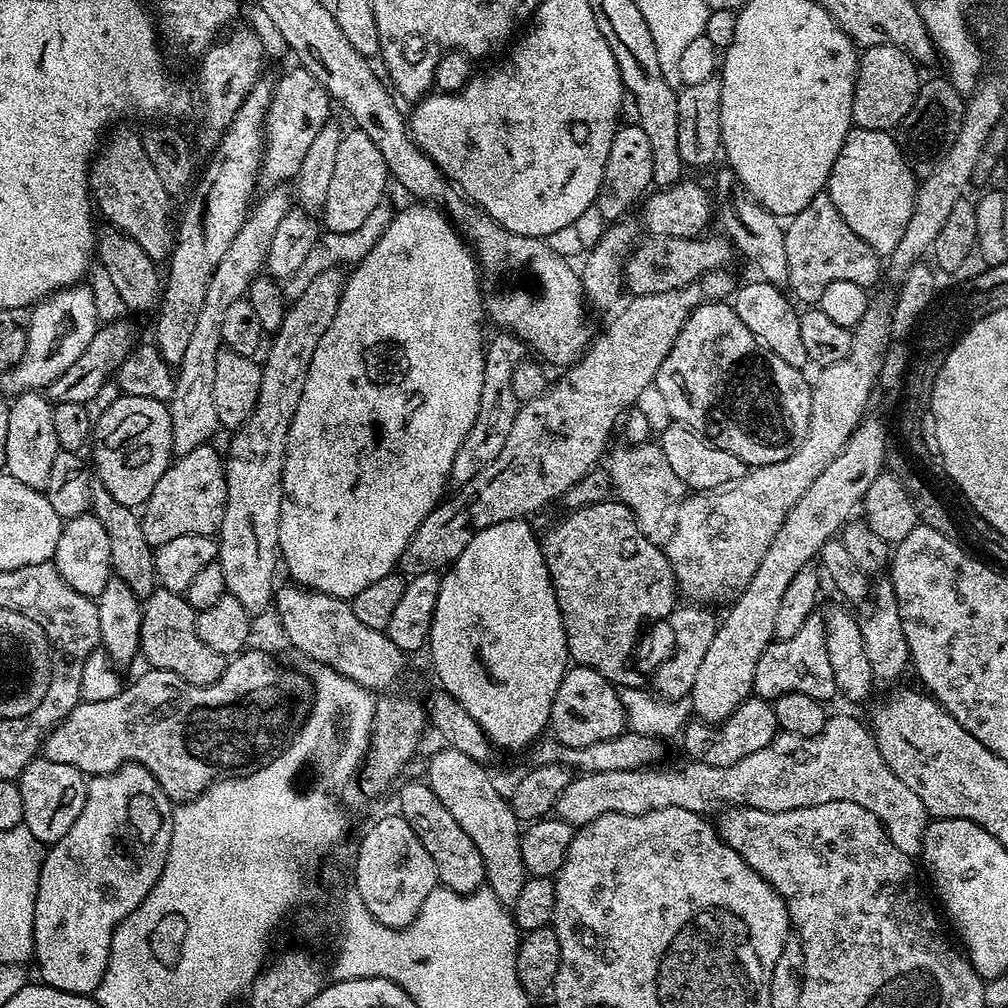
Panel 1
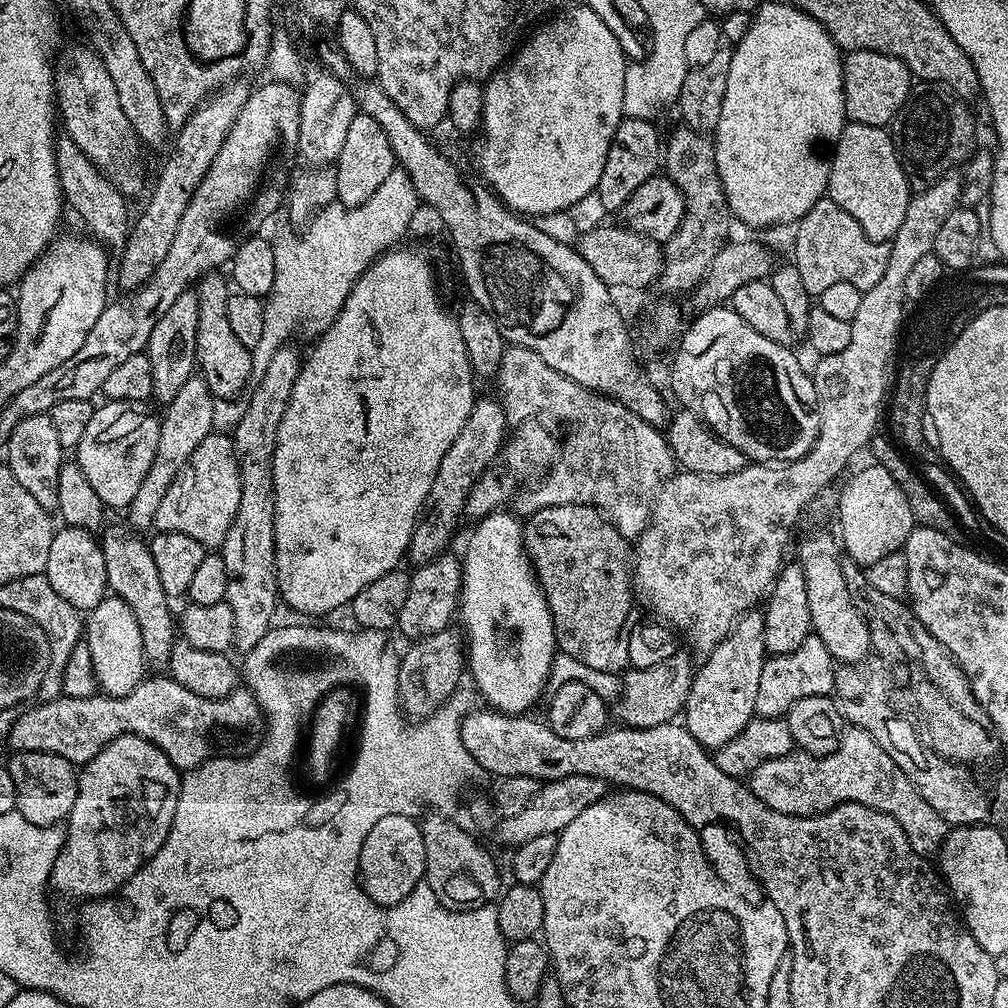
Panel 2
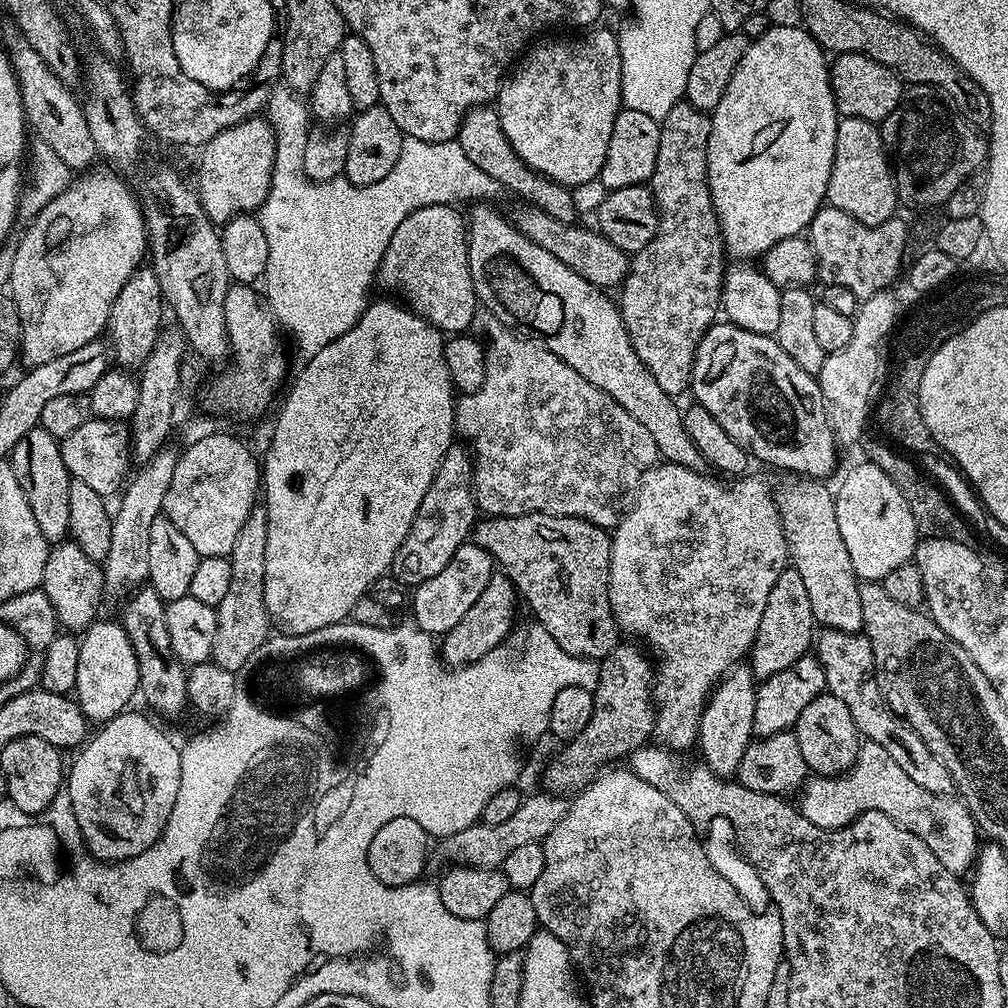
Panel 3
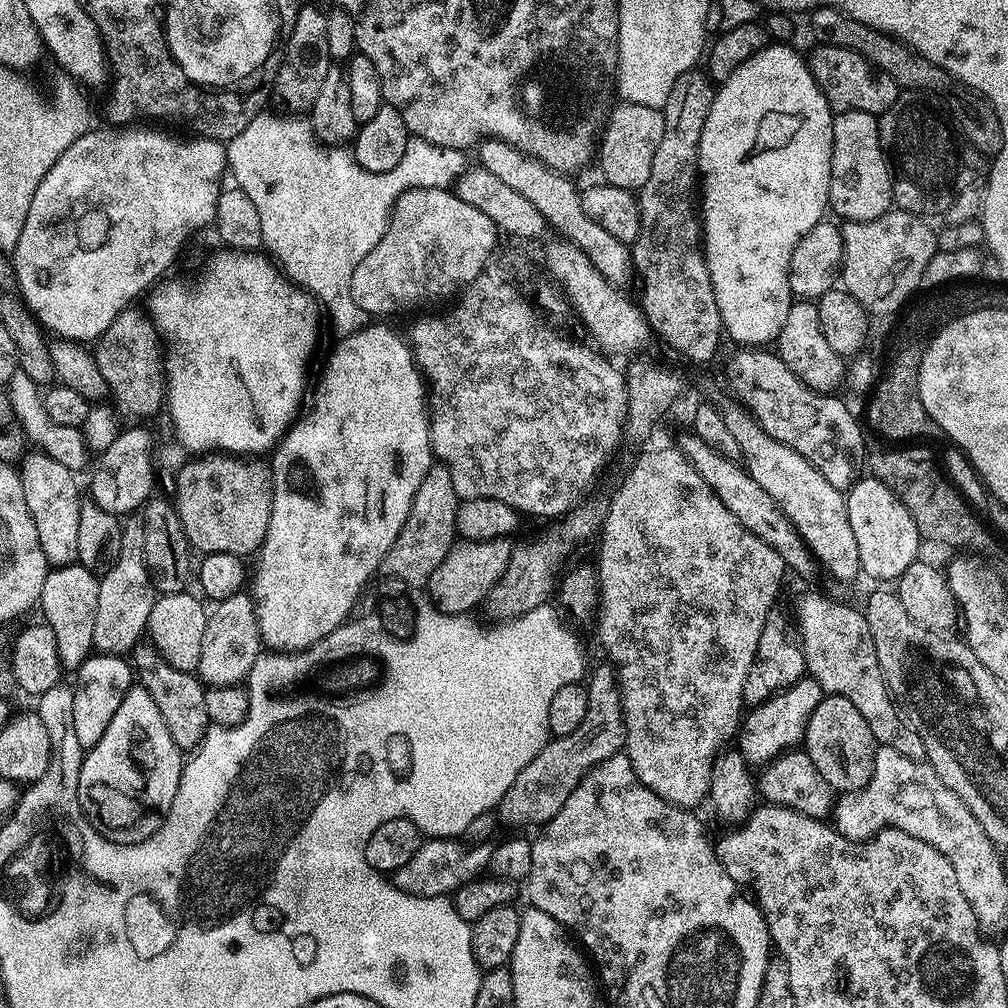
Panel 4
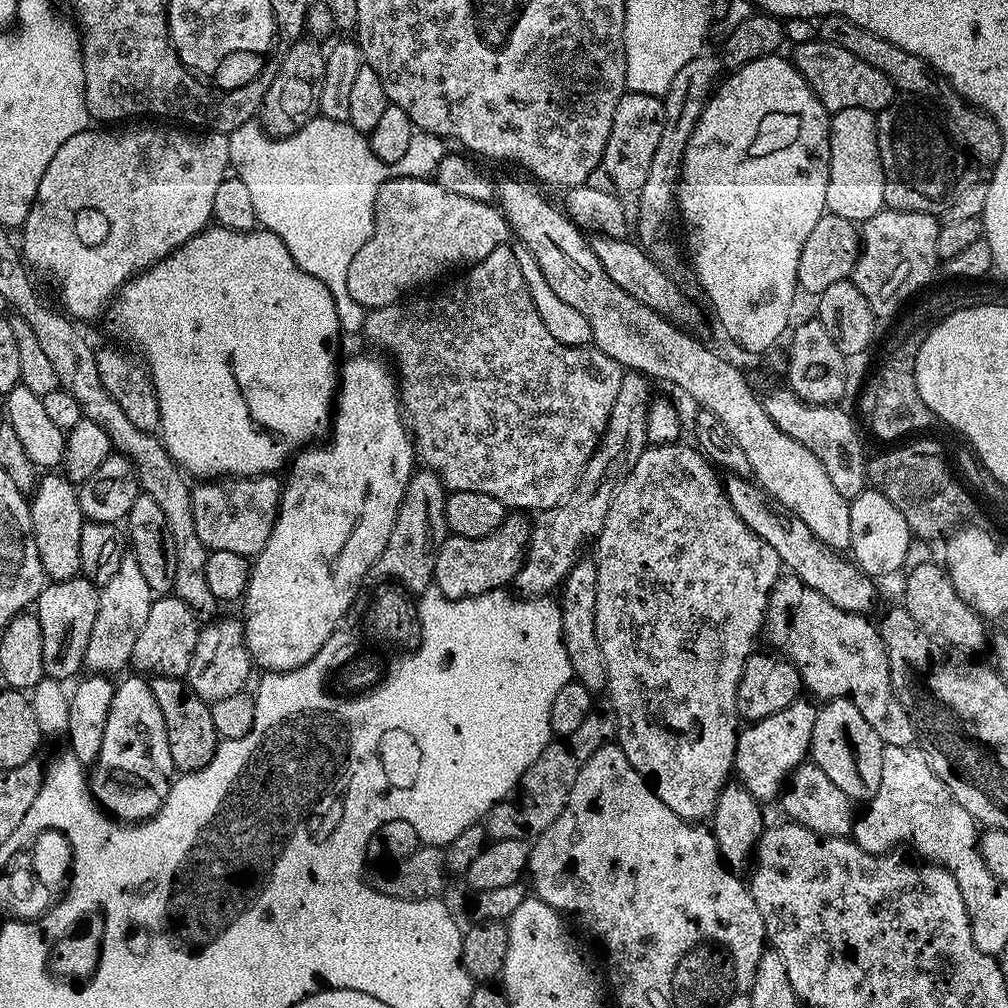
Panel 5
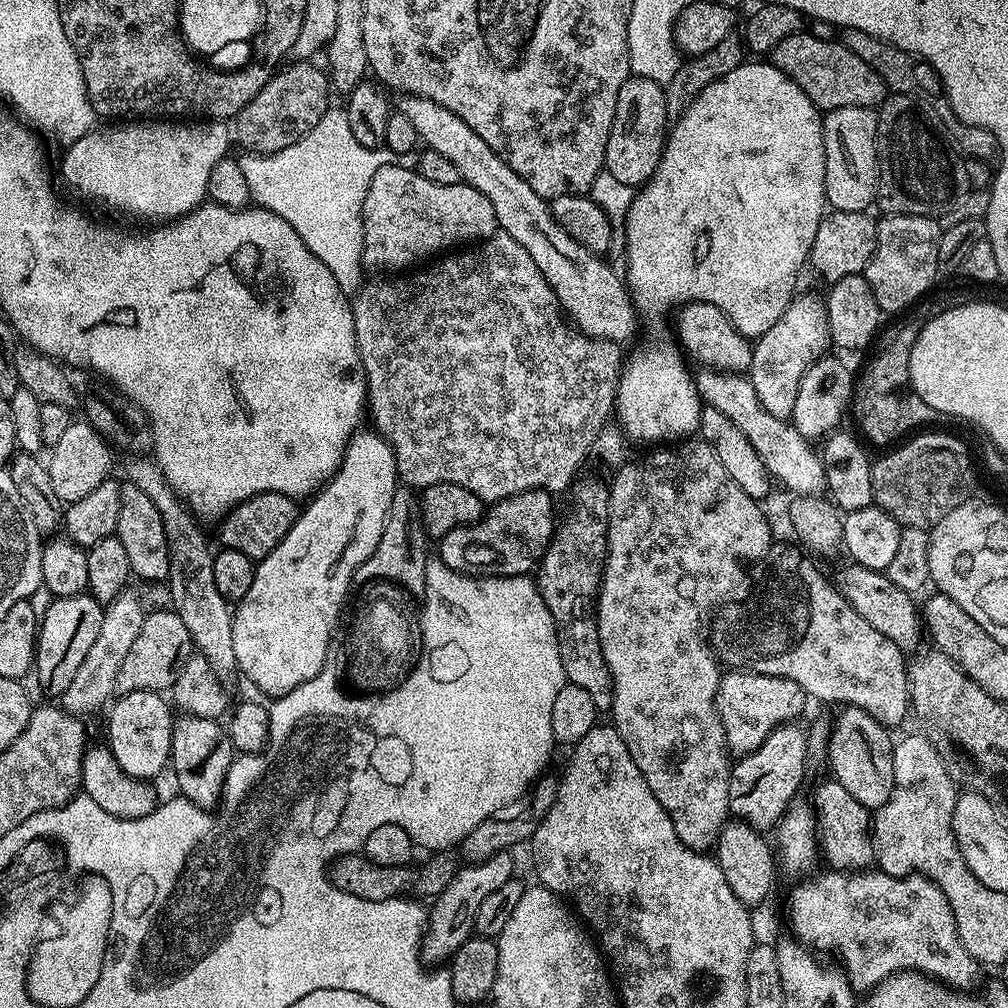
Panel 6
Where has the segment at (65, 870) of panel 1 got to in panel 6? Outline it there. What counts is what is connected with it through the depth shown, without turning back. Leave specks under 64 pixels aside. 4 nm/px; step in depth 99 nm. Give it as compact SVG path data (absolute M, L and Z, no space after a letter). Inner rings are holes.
M125 692L119 699L111 705L112 713L108 716L106 747L125 775L131 776L136 782L151 781L151 776L158 775L163 768L165 771L170 764L173 709L158 692Z

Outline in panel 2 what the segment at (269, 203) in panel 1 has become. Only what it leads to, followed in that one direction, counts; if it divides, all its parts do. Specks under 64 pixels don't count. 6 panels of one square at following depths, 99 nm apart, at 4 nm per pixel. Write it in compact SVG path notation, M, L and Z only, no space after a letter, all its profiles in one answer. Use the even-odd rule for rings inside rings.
M198 374L192 375L182 390L174 396L174 402L170 402L163 409L160 416L160 433L158 434L158 450L154 450L154 462L150 462L150 470L146 472L146 478L142 480L142 487L134 492L134 502L130 502L126 509L127 523L133 529L145 530L153 527L158 505L166 495L166 490L174 482L174 478L184 469L190 454L214 431L213 416L216 400L212 392L206 386L206 382Z

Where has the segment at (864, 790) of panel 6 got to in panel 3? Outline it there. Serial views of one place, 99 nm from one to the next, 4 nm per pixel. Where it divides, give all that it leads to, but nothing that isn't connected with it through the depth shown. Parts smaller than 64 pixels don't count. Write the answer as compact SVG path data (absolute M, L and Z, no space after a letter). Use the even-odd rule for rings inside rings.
M830 694L814 698L814 702L810 702L802 714L798 714L794 731L809 773L816 776L841 776L854 766L862 737L854 718L850 718L850 710L846 710L846 702Z

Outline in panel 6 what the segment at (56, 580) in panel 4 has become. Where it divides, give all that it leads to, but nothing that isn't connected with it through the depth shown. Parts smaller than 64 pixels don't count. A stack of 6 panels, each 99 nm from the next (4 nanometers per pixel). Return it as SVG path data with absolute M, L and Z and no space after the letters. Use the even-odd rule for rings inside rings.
M90 594L58 596L51 603L45 612L43 609L38 620L34 671L40 683L41 693L48 695L49 692L52 698L59 698L63 696L66 686L70 686L74 674L78 674L78 666L82 666L82 658L86 658L94 638L98 638L105 605Z

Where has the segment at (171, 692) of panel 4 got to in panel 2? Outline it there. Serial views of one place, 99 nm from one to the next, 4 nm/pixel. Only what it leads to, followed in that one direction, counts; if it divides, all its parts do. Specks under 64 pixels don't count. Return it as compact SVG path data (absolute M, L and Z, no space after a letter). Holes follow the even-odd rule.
M121 522L113 528L105 527L100 540L100 549L106 558L106 578L111 595L122 598L126 606L134 612L138 622L138 631L142 634L142 650L144 662L149 669L164 670L168 667L168 659L174 643L174 612L170 605L170 597L162 590L162 582L158 578L158 570L154 567L154 558L150 554L148 544L143 541L139 531L133 530L127 523Z

